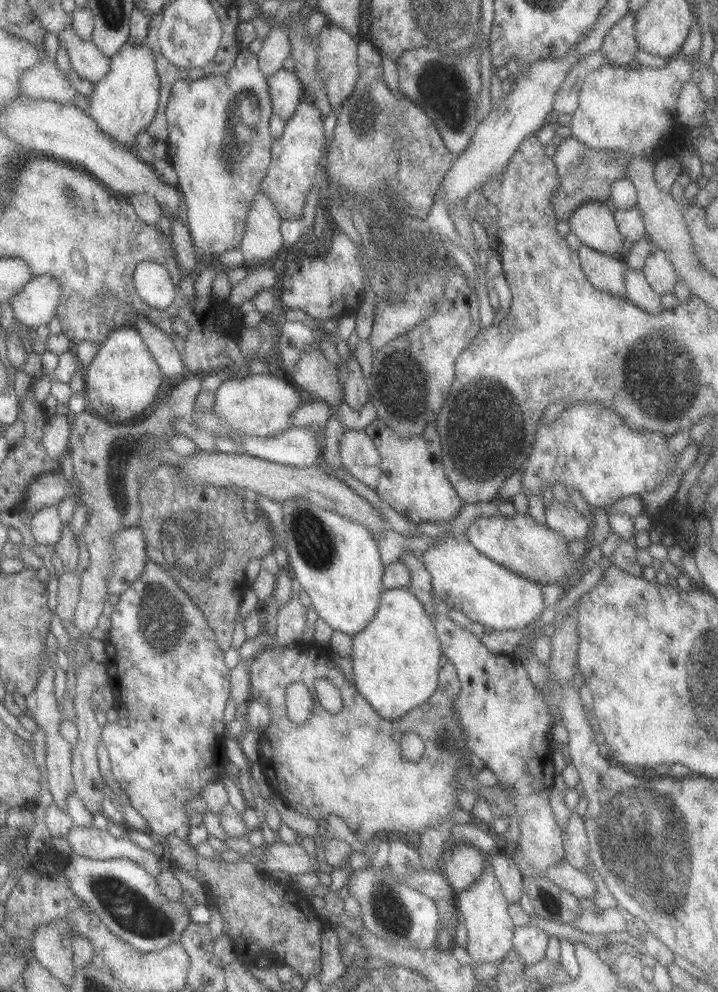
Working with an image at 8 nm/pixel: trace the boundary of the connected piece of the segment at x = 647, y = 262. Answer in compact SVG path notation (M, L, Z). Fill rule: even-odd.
M654 247L645 257L642 269L647 284L661 297L664 294L671 294L676 274L671 263L666 259L665 253Z

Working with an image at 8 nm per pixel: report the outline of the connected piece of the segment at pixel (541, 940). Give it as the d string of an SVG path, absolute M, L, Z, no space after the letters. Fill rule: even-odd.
M533 923L527 926L514 927L512 950L521 959L523 968L543 959L547 938L549 937L537 929L537 925L533 925Z

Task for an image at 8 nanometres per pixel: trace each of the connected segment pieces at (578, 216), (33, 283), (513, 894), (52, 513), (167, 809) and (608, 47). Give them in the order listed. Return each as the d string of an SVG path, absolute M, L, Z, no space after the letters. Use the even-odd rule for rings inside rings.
M591 202L580 205L566 223L583 246L615 258L624 254L625 240L618 233L614 216L605 204Z
M37 275L31 277L14 295L10 296L4 309L10 308L10 314L14 317L17 325L26 326L35 330L40 326L46 326L55 317L55 309L59 306L60 292L57 281L49 275Z
M501 853L487 855L487 862L499 884L501 894L508 904L517 903L522 896L521 873L510 855Z
M49 505L28 514L26 525L37 545L55 545L61 537L63 522L57 512L56 505Z
M147 561L143 565L142 573L129 585L129 590L120 592L114 599L113 611L110 612L110 627L105 635L104 651L106 658L102 663L106 666L108 674L106 685L112 690L115 706L112 708L111 720L100 728L100 741L107 751L109 766L113 780L119 784L121 790L129 800L131 808L145 819L146 831L155 839L164 838L174 834L177 838L185 839L188 833L189 815L185 811L185 802L197 797L200 788L208 782L218 782L224 775L225 756L223 731L223 709L225 700L230 696L228 668L223 662L223 652L215 642L214 634L195 606L195 603L174 582L174 580L157 564Z
M626 12L608 28L599 51L607 65L624 67L634 64L634 56L639 52L634 39L634 13Z

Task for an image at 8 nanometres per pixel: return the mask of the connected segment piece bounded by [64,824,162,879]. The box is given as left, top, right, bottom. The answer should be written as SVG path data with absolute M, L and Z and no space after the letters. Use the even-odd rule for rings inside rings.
M90 824L88 827L73 827L64 836L71 854L91 860L123 858L134 862L153 879L162 869L159 854L139 848L128 838L114 838L102 827Z

